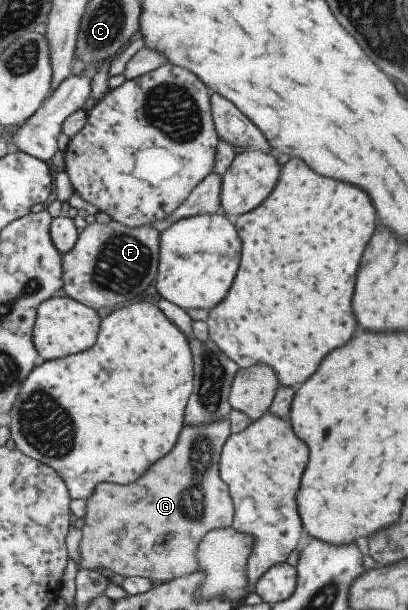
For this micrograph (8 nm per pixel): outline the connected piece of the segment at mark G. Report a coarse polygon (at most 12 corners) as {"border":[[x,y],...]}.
{"border":[[228,418],[85,503],[77,570],[155,583],[232,525]]}

